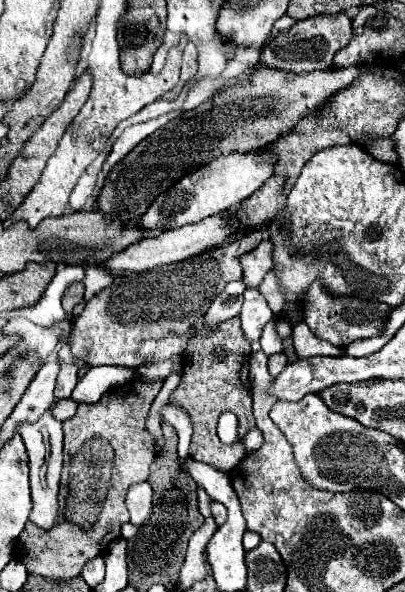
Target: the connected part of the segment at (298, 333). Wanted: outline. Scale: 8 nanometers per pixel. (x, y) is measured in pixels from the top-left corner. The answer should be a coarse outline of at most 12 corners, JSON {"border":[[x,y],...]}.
{"border":[[305,322],[293,326],[293,346],[299,358],[341,356],[337,348],[311,334]]}

